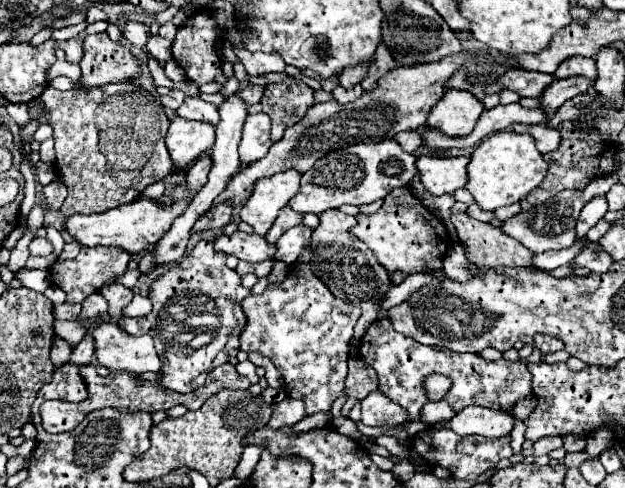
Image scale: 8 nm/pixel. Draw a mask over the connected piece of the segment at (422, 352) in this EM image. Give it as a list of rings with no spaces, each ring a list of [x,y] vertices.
[[[381,319],[375,321],[367,333],[361,339],[363,343],[363,361],[367,365],[371,365],[377,371],[379,377],[379,391],[383,391],[385,395],[389,395],[395,403],[399,403],[407,413],[409,413],[409,421],[421,421],[421,409],[427,403],[427,393],[425,393],[425,385],[423,385],[423,377],[431,375],[431,373],[439,373],[445,375],[453,381],[451,389],[445,393],[445,401],[455,409],[461,411],[469,405],[479,405],[479,407],[489,407],[489,409],[499,409],[499,411],[511,411],[521,399],[531,395],[531,375],[527,371],[527,361],[519,359],[519,361],[507,361],[507,359],[499,359],[499,361],[485,361],[481,355],[477,353],[455,353],[455,351],[447,351],[447,349],[435,349],[435,347],[427,347],[421,343],[415,343],[413,339],[407,339],[405,335],[399,335],[393,327],[389,319]]]

